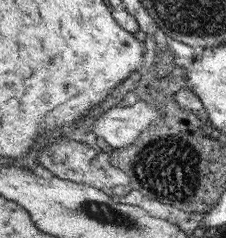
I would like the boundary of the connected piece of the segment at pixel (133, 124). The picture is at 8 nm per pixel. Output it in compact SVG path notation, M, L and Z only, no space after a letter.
M138 99L134 105L112 107L104 113L100 113L100 117L94 119L92 133L96 137L102 137L112 149L128 147L160 115L162 115L162 111L158 111L158 107L146 105L144 101Z

